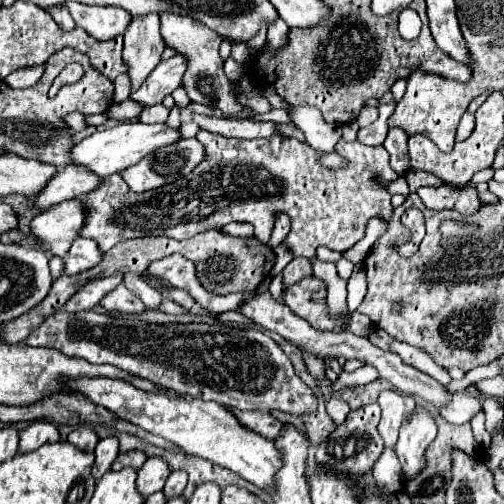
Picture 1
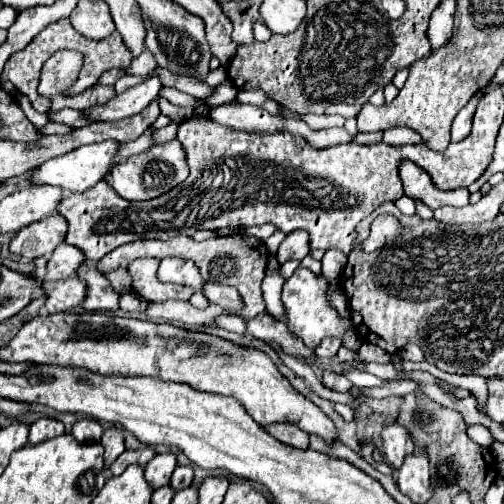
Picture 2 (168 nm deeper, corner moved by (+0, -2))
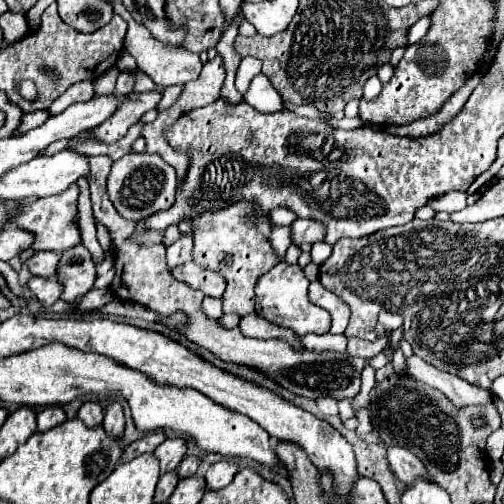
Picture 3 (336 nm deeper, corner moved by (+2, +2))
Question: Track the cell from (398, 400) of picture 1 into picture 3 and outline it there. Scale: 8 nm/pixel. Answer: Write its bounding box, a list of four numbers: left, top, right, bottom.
[387,446,429,484]

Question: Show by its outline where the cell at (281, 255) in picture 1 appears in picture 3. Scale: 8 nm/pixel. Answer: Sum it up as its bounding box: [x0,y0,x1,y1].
[291,218,323,246]

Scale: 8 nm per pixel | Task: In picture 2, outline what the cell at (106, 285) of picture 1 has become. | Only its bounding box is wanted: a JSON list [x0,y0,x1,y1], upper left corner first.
[41,276,85,314]

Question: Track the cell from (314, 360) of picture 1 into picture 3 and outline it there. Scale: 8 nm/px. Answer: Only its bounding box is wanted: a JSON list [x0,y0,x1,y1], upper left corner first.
[269,228,291,260]

